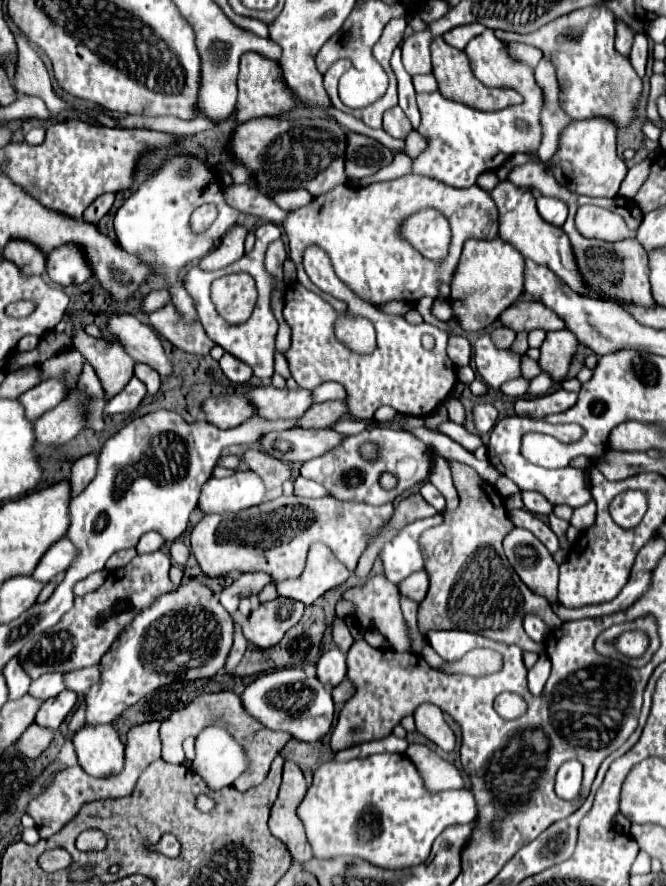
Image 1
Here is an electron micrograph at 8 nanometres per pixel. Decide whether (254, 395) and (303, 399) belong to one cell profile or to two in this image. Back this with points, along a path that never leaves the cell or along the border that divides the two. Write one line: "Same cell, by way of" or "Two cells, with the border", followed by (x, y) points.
Same cell, by way of (258, 396)

